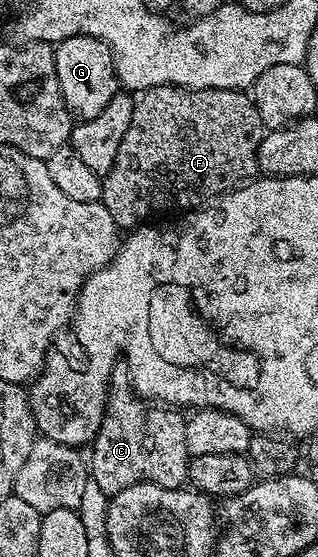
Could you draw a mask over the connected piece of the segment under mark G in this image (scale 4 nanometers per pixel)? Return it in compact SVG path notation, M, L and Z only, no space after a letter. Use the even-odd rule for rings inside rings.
M85 35L70 37L55 44L54 50L58 89L62 89L62 101L66 103L66 109L72 114L73 120L83 121L98 117L100 110L110 102L110 97L114 97L118 90L112 50L102 45L102 41Z

